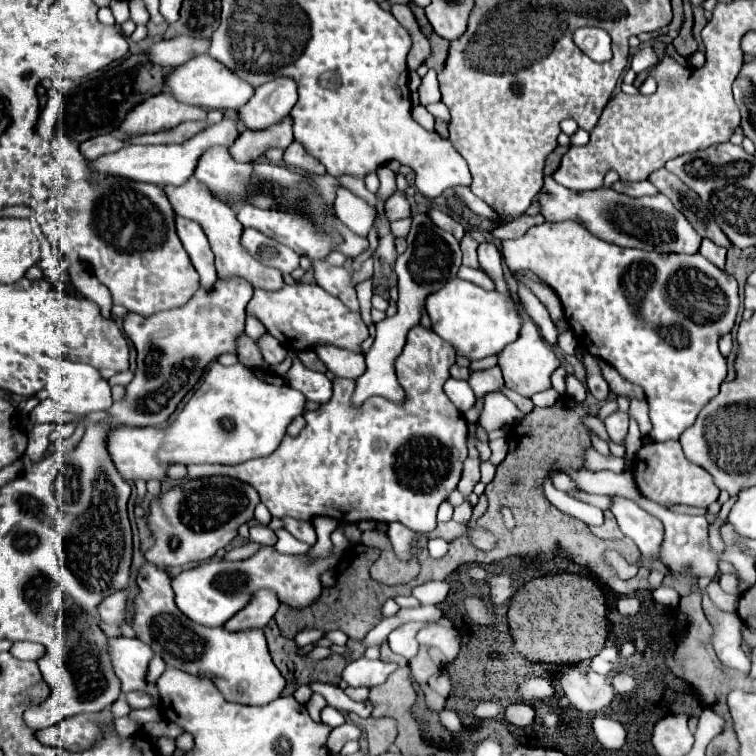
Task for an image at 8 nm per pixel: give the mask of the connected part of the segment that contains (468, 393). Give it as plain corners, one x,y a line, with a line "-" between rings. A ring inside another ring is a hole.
449,378
445,382
445,394
449,396
449,400
461,410
467,412
475,400
473,400
473,390
469,388
467,380
457,380
457,378

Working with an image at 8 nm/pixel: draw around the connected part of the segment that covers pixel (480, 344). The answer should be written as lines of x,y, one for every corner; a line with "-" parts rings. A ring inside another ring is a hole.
461,278
447,282
441,290
427,298
427,314
431,318
433,332
451,342
457,354
467,356
469,360
499,354
507,344
515,342
523,324
519,312
521,306
509,292
503,294
497,290
485,290

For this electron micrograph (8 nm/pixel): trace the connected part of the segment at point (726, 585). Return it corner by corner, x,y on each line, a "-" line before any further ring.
722,574
719,579
719,585
726,593
739,594
738,577
736,574

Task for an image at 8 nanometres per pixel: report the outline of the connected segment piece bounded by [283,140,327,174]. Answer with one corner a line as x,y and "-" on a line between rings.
297,140
285,150
283,160
287,164
293,164
293,166
305,170
305,172
313,172
313,174
325,174
327,172
325,166
317,158
313,158
311,154
307,154
307,150

